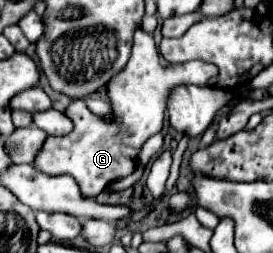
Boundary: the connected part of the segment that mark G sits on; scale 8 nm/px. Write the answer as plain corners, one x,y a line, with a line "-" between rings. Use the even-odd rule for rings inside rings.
141,26
135,30
135,42
129,64
107,84
107,94
115,110
115,118
105,122
85,108
83,100
73,100
65,114
73,122
73,130
67,136
47,136
37,152
33,166
47,176
69,174
77,180
81,194
87,198
103,192
113,180
133,172
137,154
147,138
157,134
163,126
163,114
169,94
181,84
193,84
199,88
209,86
209,78
217,74
217,66
209,62
183,62
175,66
161,66
159,54
153,42
153,34

